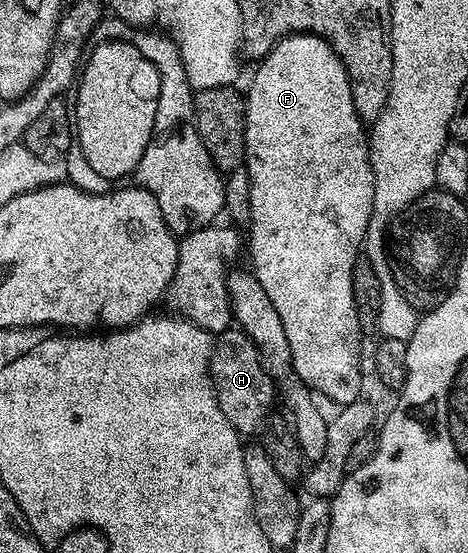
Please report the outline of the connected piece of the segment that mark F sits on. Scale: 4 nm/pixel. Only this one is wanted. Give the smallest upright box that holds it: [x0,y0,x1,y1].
[245,34,373,408]

